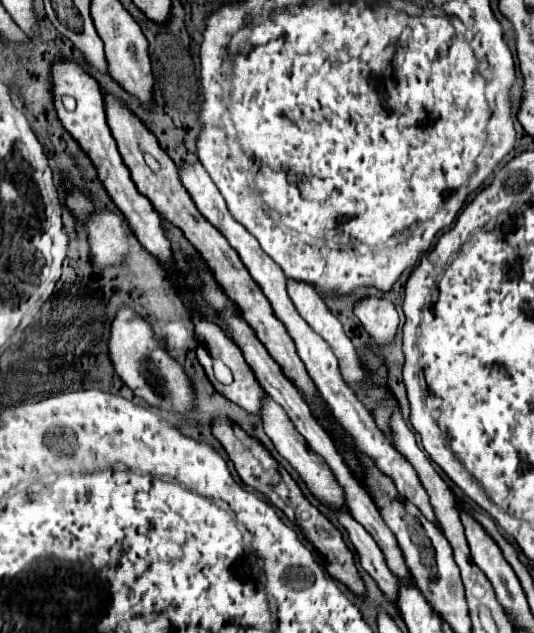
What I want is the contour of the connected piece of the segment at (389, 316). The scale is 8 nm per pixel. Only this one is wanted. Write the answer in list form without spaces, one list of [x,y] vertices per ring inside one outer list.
[[[368,298],[356,306],[354,314],[360,318],[366,334],[378,348],[384,350],[390,344],[394,344],[398,328],[398,312],[392,302],[380,298]]]

